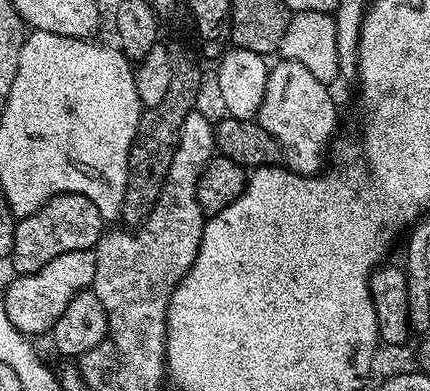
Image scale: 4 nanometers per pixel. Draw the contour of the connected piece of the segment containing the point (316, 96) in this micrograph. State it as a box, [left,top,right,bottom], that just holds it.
[255,58,336,174]

